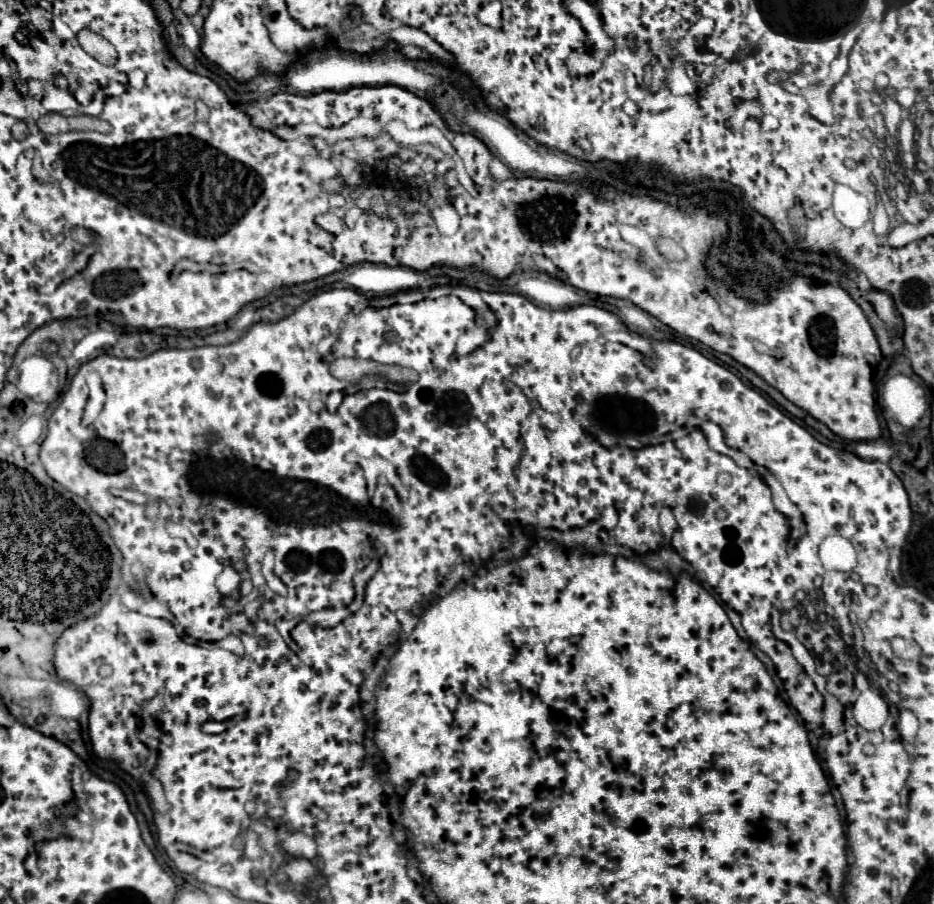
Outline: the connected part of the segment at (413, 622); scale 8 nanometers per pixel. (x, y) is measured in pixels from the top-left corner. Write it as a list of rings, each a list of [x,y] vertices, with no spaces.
[[[399,610],[396,612],[397,620],[401,626],[401,638],[406,639],[411,632],[413,631],[413,628],[417,625],[417,622],[419,621],[418,617],[406,613],[403,610]]]

